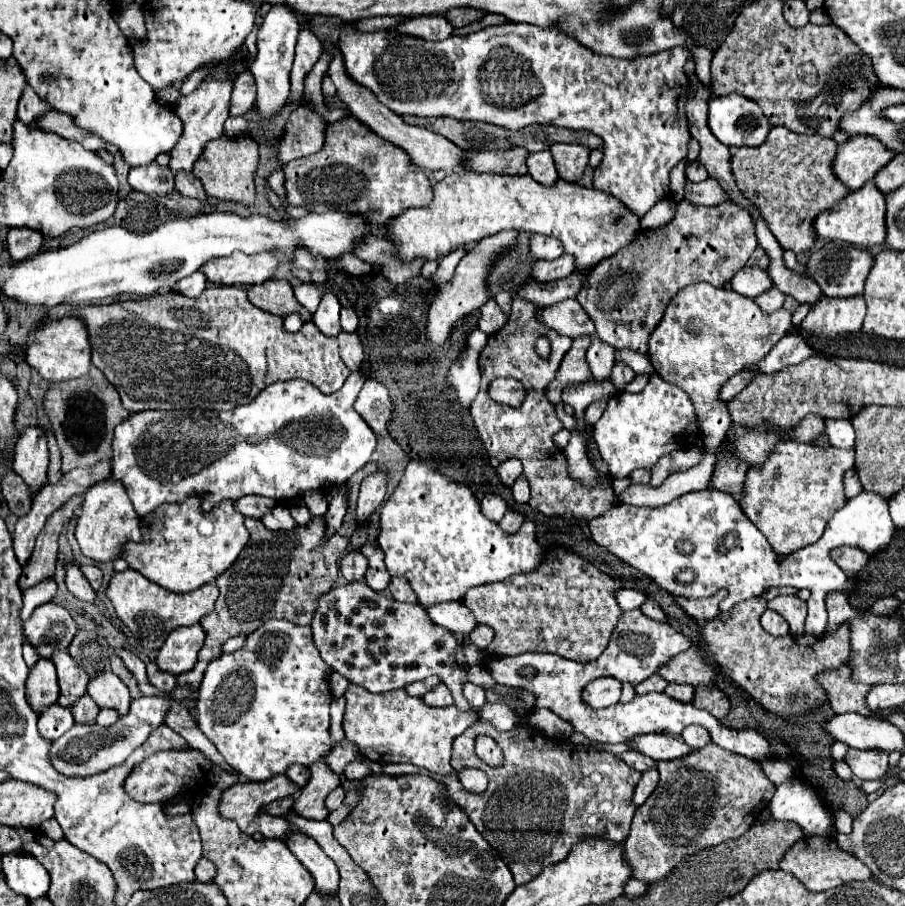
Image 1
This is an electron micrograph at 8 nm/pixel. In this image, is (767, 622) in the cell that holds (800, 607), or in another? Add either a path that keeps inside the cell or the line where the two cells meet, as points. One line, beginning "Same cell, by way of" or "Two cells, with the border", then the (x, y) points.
Two cells, with the border (767, 609), (774, 610), (774, 612), (777, 612), (778, 614), (780, 614), (780, 616), (783, 616), (785, 618), (787, 624), (789, 624), (790, 633)

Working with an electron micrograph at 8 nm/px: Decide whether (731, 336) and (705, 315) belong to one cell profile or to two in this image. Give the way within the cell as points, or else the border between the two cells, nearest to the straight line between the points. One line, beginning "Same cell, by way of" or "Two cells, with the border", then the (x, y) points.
Same cell, by way of (732, 335)

